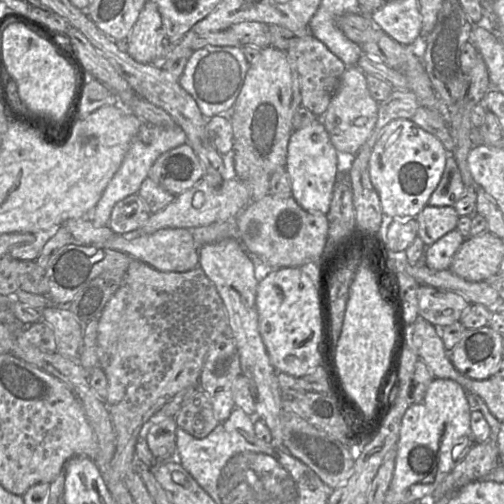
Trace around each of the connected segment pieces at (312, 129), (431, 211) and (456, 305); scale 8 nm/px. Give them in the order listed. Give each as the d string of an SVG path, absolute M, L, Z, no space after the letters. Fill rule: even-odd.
M316 121L293 131L288 143L285 171L291 184L292 197L297 204L307 211L326 215L339 172L338 152L322 122Z
M426 206L415 217L418 237L430 246L450 231L456 229L459 216L453 207Z
M420 286L418 290L419 315L438 328L459 321L470 303L460 294Z

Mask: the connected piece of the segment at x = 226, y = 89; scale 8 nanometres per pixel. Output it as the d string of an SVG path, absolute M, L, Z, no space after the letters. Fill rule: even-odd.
M208 45L193 52L177 81L192 96L202 116L208 120L217 115L224 116L232 110L244 85L249 66L241 48Z

